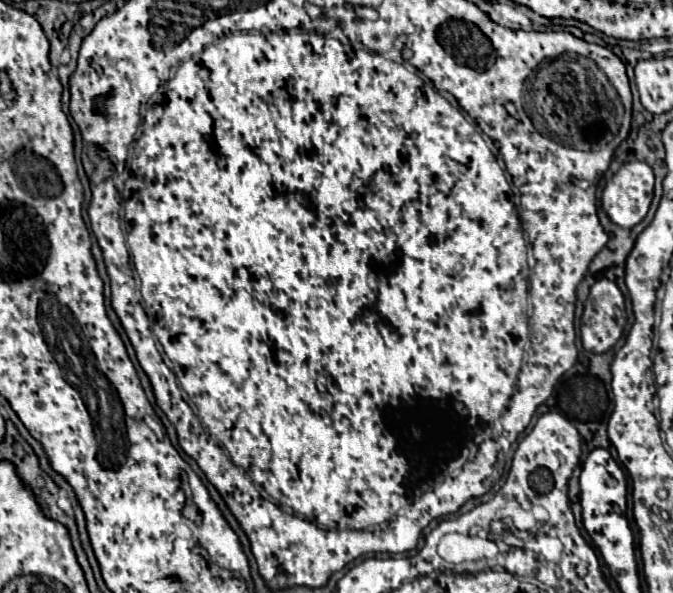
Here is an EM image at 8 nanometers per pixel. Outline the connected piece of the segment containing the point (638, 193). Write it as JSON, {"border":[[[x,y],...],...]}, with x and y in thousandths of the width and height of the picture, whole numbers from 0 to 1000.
{"border":[[[955,272],[929,275],[899,315],[896,356],[920,383],[944,383],[964,356],[970,336],[970,285]]]}

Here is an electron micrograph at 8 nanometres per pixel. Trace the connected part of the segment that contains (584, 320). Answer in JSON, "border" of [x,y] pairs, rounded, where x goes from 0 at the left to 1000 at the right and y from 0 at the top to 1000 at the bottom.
{"border":[[[890,470],[878,484],[863,535],[863,578],[872,592],[899,595],[917,578],[926,555],[914,541],[914,519],[927,513],[927,499],[912,474]]]}

